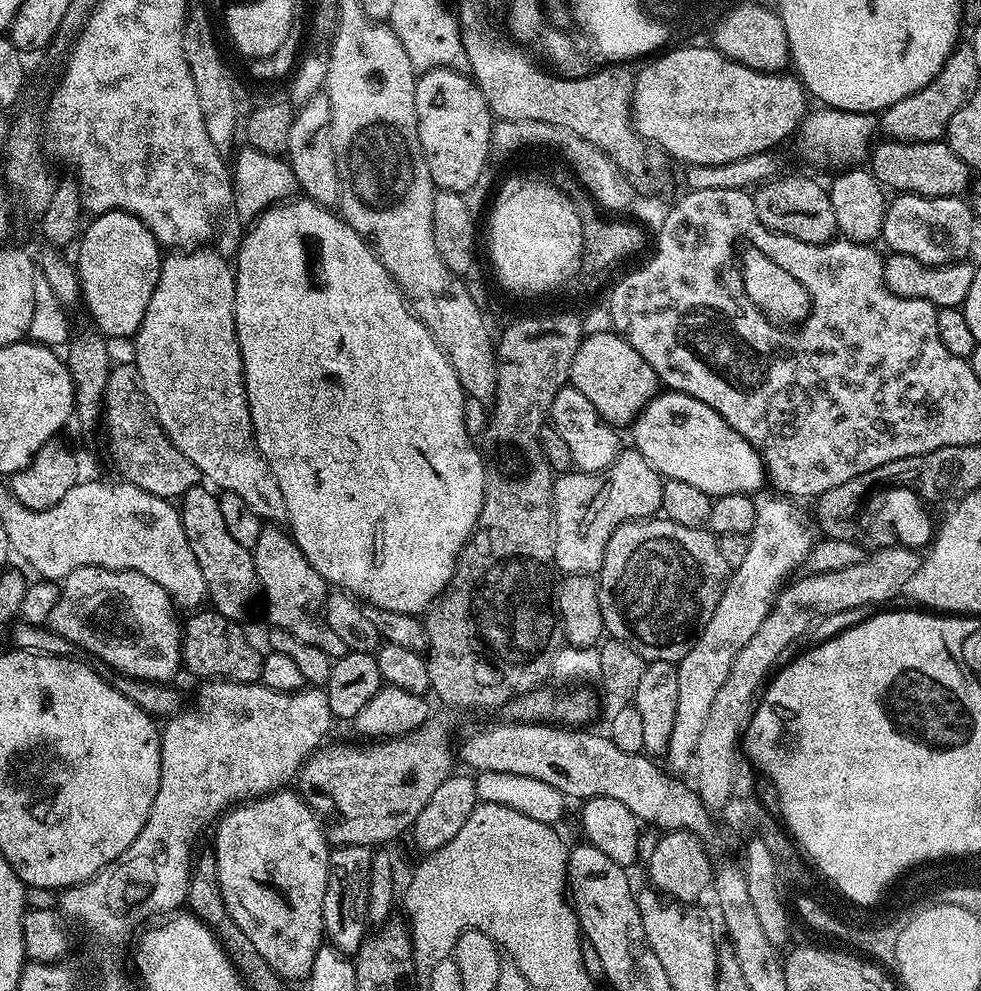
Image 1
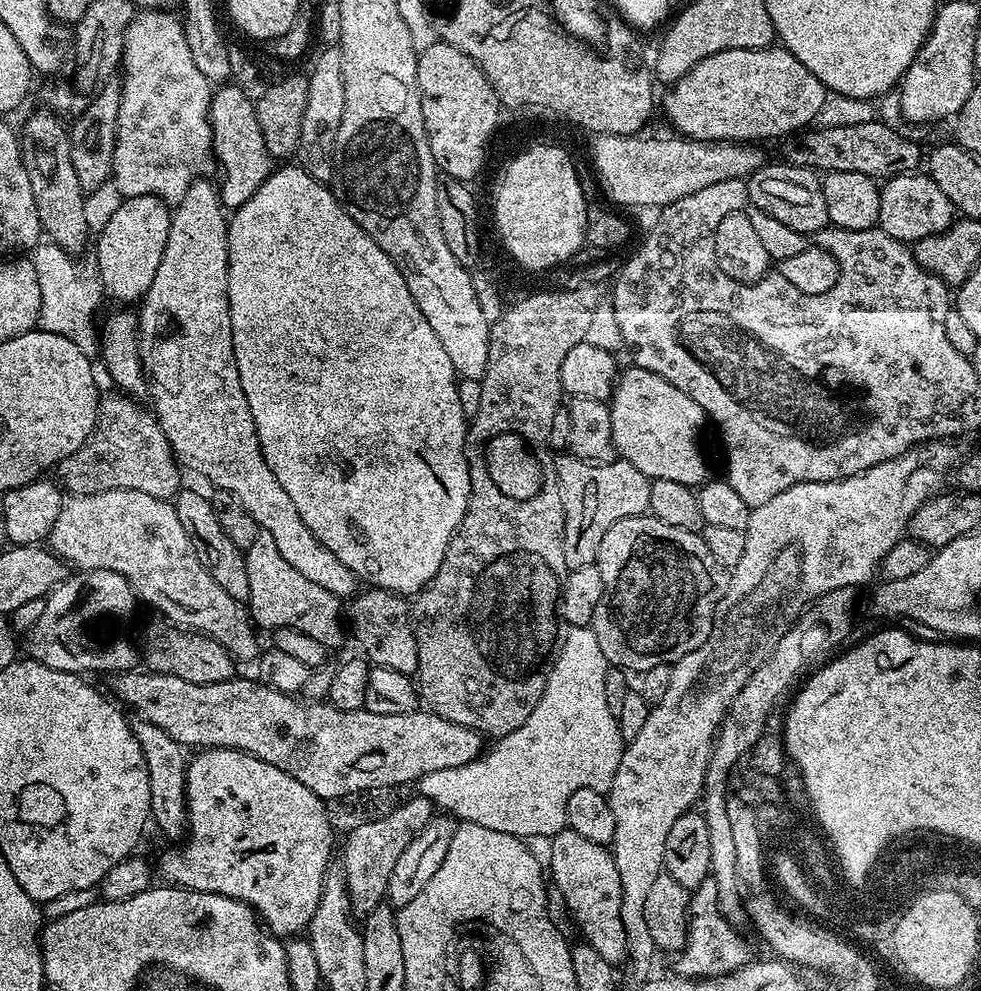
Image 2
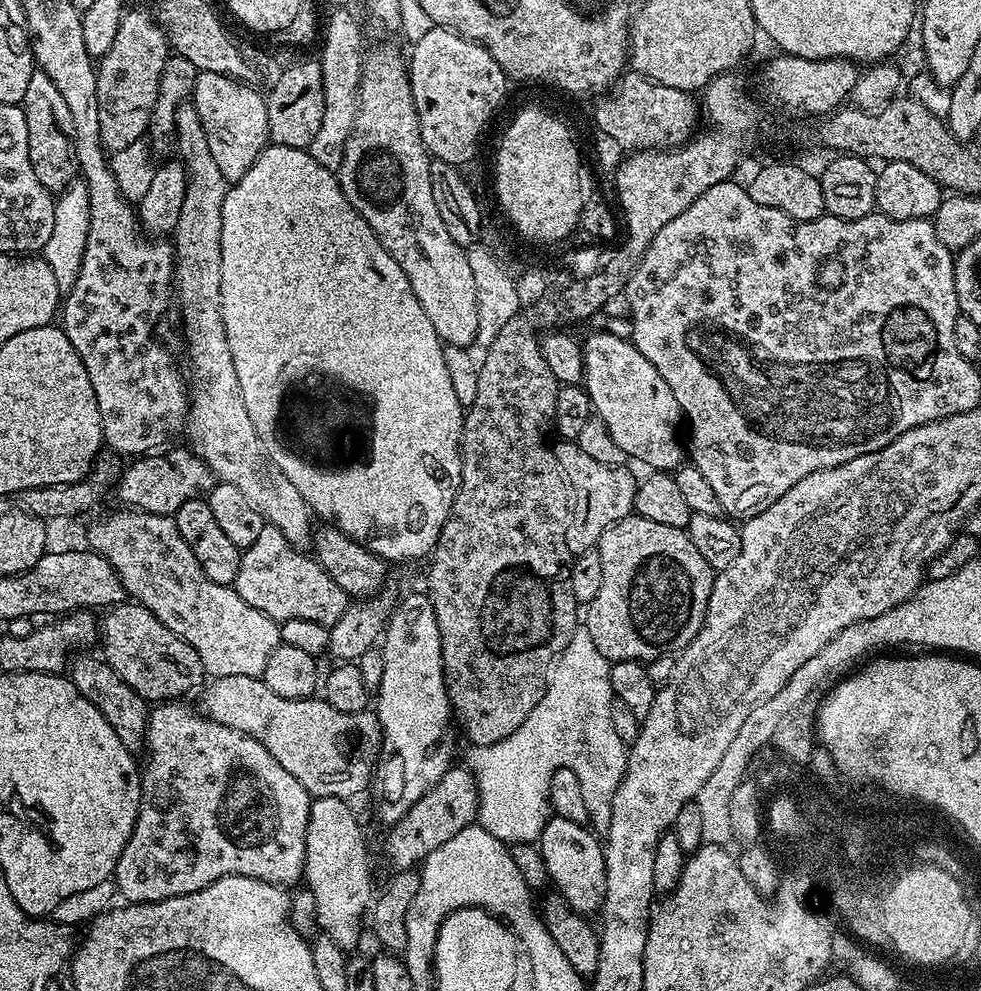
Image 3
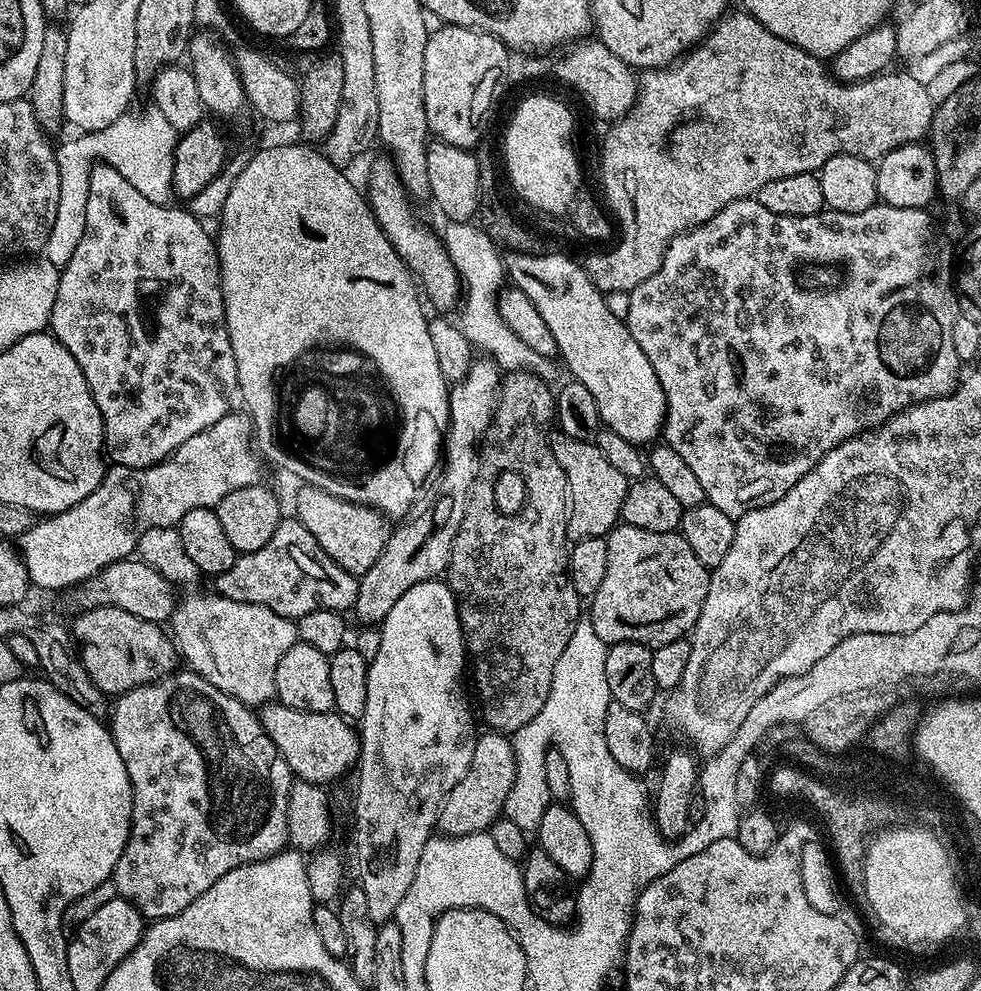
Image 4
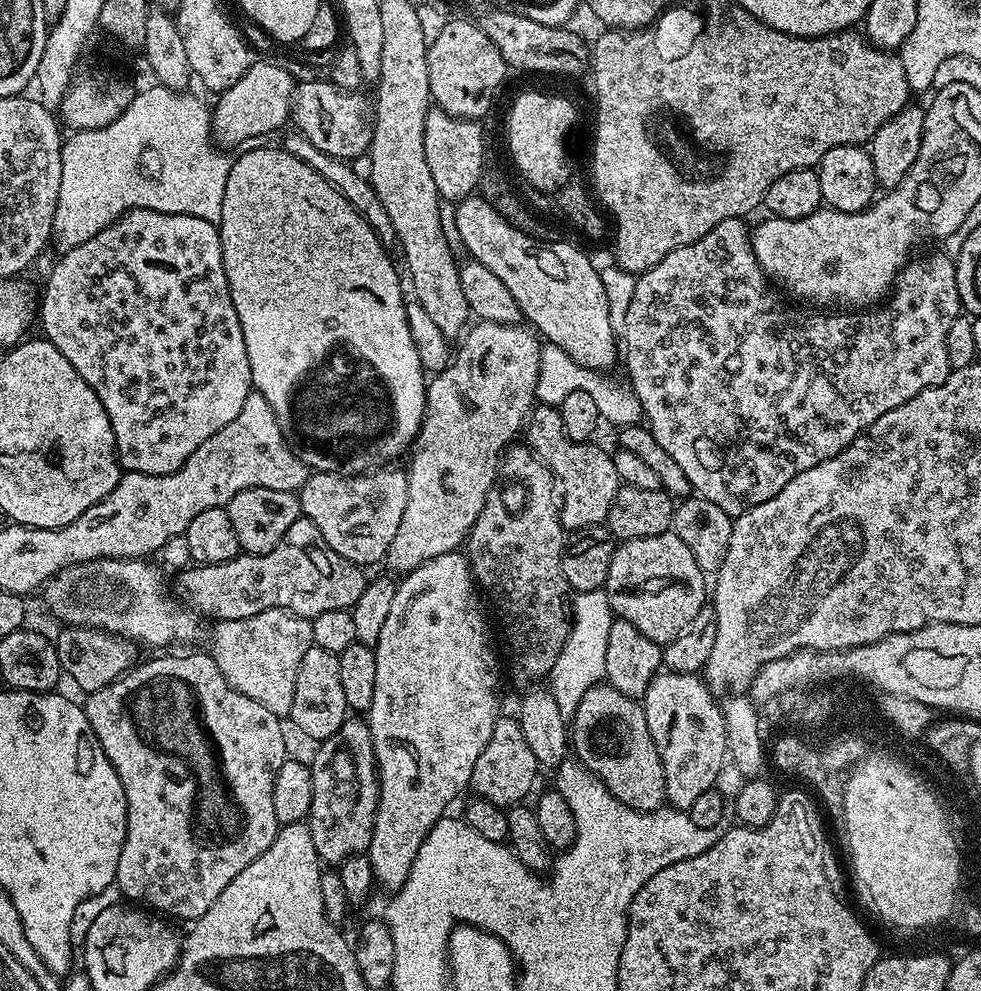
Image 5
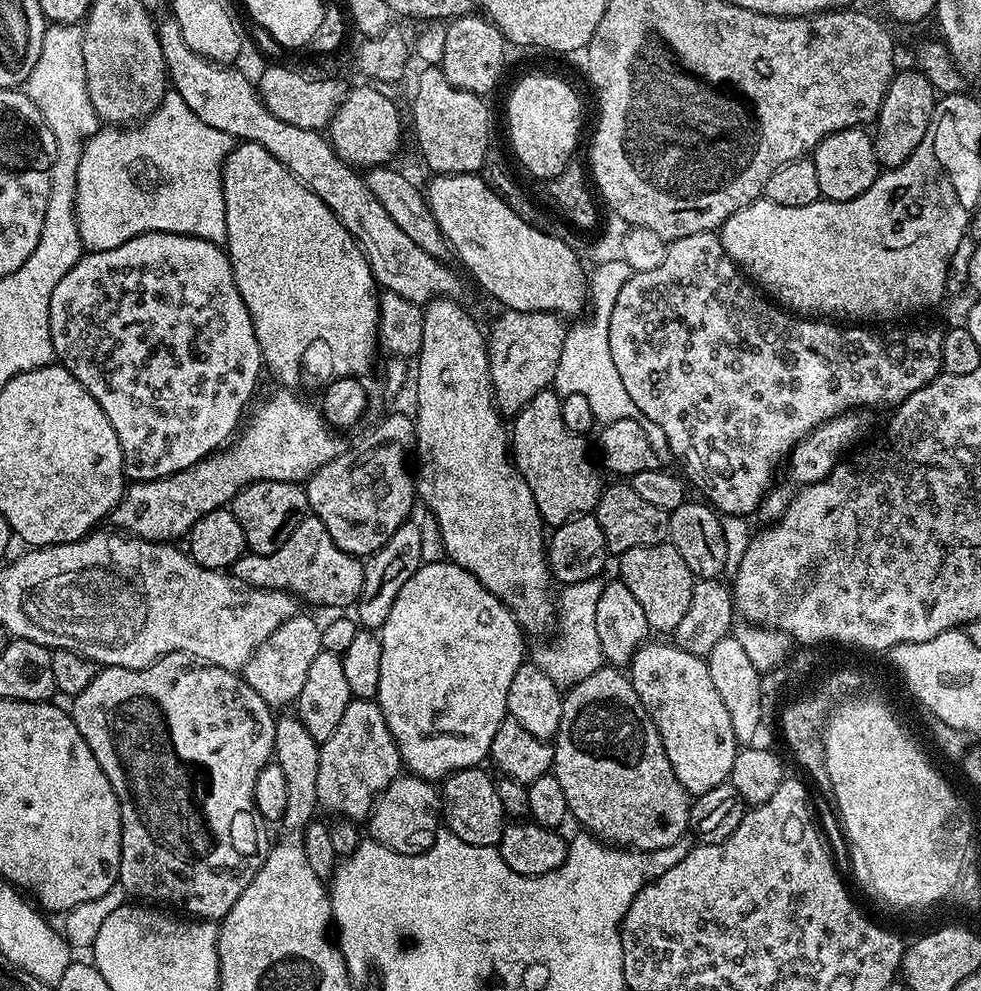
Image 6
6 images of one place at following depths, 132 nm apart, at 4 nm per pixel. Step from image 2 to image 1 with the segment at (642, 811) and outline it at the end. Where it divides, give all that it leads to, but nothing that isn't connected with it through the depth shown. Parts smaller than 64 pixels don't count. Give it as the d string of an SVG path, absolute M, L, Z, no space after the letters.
M776 499L780 500L768 500L757 507L756 521L748 536L750 550L746 553L746 559L742 561L742 566L731 569L714 614L700 629L700 635L692 641L692 649L676 664L678 710L674 710L674 728L666 753L666 760L676 768L684 768L687 764L689 767L695 757L698 737L702 734L702 726L706 726L710 706L718 690L722 690L722 682L726 682L726 674L730 674L730 666L734 666L738 650L742 650L742 646L754 638L770 614L781 588L793 575L791 572L799 564L801 567L812 553L814 537L810 520L808 525L807 518L792 505L795 503L791 499Z

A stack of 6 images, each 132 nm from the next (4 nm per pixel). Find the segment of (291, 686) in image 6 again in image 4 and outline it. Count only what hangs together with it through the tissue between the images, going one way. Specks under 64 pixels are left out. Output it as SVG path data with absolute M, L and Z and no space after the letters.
M215 591L192 592L188 597L181 599L170 617L171 635L174 643L191 671L197 672L210 686L218 686L226 694L238 698L249 706L267 704L275 697L274 670L278 670L278 661L282 654L290 650L298 642L296 635L296 620L274 614L266 606L257 604L239 604L230 598L217 594Z

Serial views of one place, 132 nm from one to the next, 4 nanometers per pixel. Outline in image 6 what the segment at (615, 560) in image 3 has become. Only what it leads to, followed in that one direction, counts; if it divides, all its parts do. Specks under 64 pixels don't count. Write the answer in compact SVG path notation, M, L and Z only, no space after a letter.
M665 542L635 548L623 553L619 560L619 579L623 580L626 586L630 586L634 598L638 598L642 610L646 610L646 622L649 629L653 633L675 633L678 622L682 622L686 609L690 607L692 585L694 583L690 566L686 566L682 554L678 554L678 550L671 542Z

